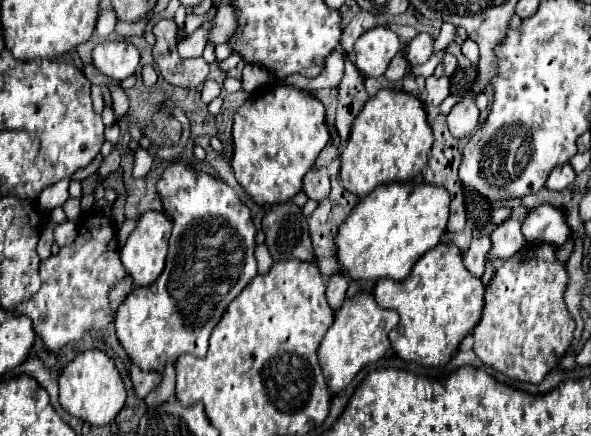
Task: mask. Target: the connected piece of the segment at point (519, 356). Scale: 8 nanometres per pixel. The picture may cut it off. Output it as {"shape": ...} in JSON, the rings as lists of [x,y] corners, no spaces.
{"shape":[[[531,242],[521,252],[505,260],[495,260],[497,274],[485,290],[485,308],[481,322],[473,330],[475,354],[483,364],[523,382],[541,382],[559,362],[573,338],[575,322],[571,320],[563,292],[567,270],[555,260],[551,244]]]}

